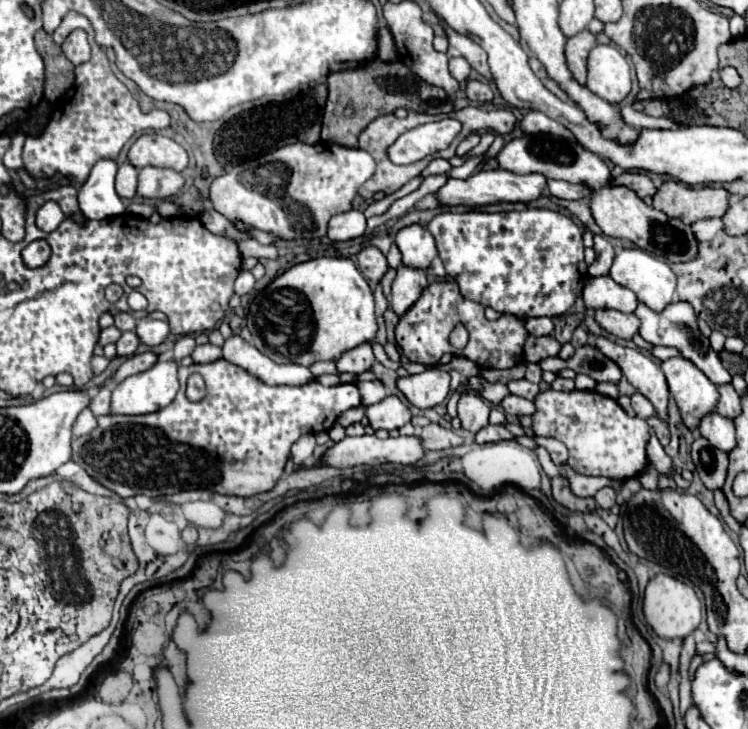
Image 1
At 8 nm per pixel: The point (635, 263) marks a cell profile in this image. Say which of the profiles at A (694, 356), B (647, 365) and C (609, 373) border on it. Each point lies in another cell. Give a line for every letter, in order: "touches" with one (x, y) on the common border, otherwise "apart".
A: touches (656, 311)
B: apart
C: apart

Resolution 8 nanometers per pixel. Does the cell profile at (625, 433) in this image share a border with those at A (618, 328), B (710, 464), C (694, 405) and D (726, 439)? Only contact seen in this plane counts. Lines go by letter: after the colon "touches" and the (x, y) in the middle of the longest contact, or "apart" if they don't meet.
A: apart
B: apart
C: apart
D: apart

